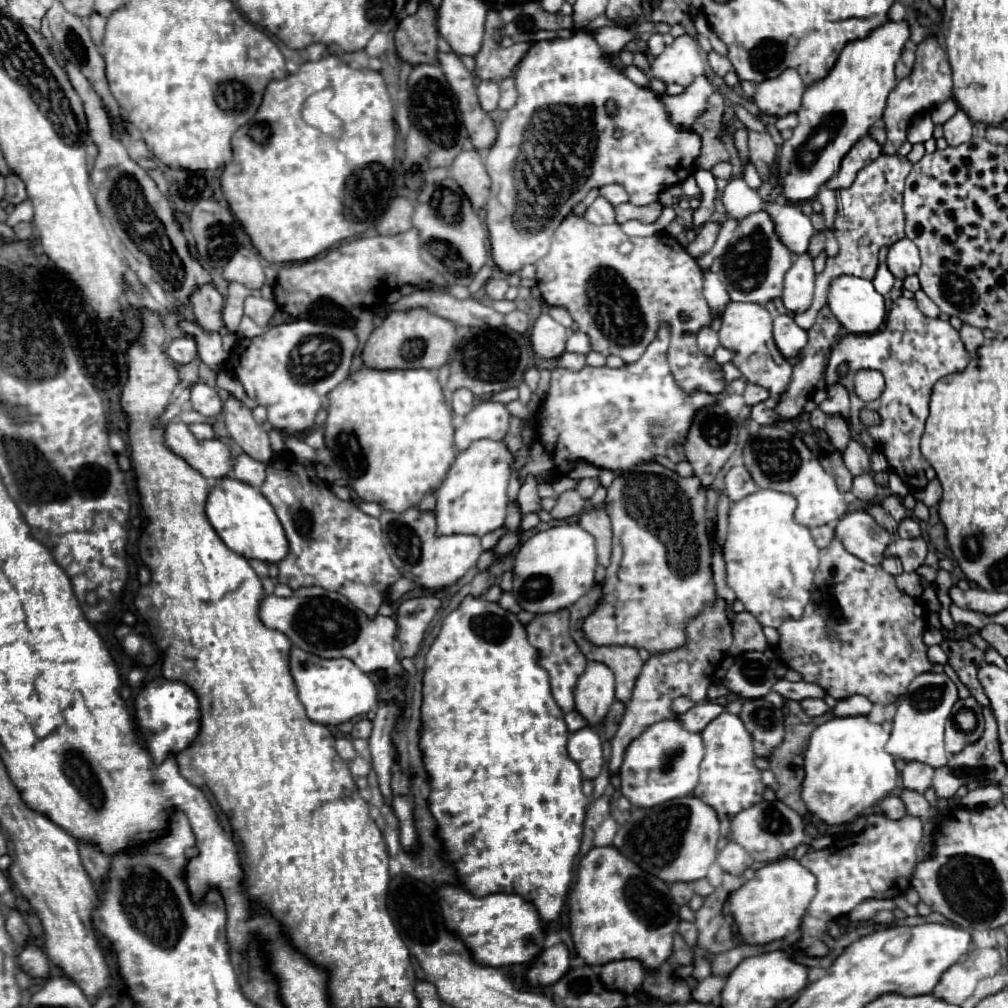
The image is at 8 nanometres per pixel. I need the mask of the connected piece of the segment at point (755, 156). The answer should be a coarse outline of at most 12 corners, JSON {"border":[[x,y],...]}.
{"border":[[748,131],[750,161],[768,179],[776,143],[768,131]]}

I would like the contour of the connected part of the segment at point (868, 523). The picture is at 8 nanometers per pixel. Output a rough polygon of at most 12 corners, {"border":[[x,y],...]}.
{"border":[[866,511],[846,513],[836,537],[852,555],[880,565],[896,535]]}

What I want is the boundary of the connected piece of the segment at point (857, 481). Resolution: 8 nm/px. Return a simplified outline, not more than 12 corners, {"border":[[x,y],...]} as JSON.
{"border":[[870,473],[854,477],[852,493],[862,501],[874,501],[876,483]]}

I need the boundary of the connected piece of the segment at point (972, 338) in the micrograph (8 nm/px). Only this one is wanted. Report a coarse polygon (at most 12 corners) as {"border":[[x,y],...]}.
{"border":[[962,325],[960,339],[970,355],[984,345],[980,329]]}

